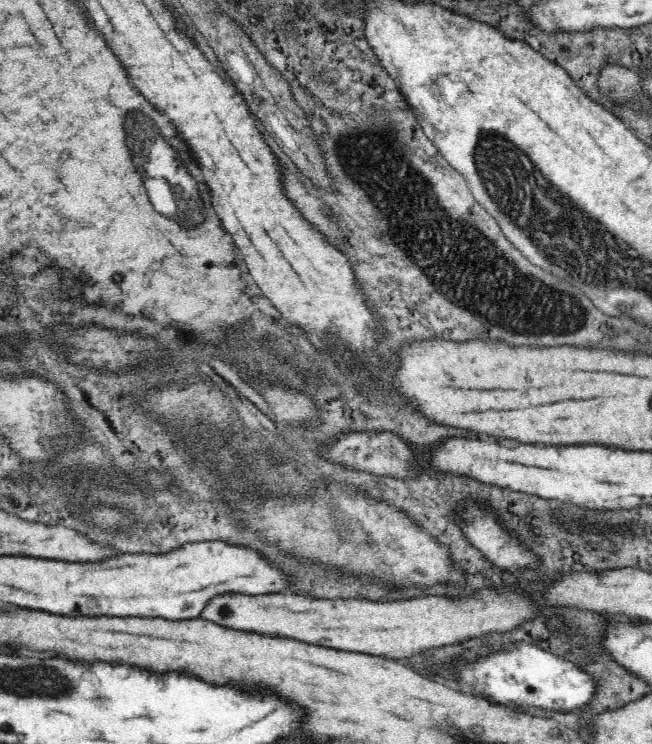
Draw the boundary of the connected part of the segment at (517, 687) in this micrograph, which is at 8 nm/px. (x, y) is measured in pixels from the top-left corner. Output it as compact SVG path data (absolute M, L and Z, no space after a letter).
M512 644L507 651L484 657L475 663L464 665L464 659L457 660L456 668L459 681L451 683L458 690L472 692L474 696L482 697L483 694L491 696L495 704L511 706L535 706L541 710L574 710L592 698L596 690L594 681L588 672L580 670L572 662L565 662L556 658L554 653L546 652L530 644Z

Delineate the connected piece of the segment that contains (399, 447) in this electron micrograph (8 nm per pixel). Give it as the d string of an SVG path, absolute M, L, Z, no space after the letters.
M350 434L344 440L336 442L330 448L322 448L322 454L326 458L330 458L334 464L340 466L348 466L348 468L356 468L362 472L370 472L370 474L378 474L378 476L398 476L398 478L406 478L406 476L416 476L414 472L414 454L410 452L408 444L402 442L398 436L394 434Z

